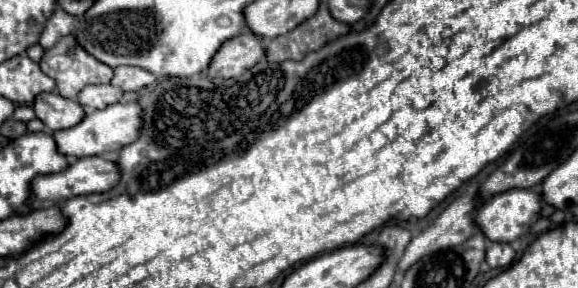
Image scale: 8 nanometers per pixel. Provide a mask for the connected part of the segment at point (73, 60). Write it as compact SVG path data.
M73 35L63 37L53 49L45 51L41 59L41 71L55 79L59 95L75 99L85 85L109 83L113 69L77 45Z

